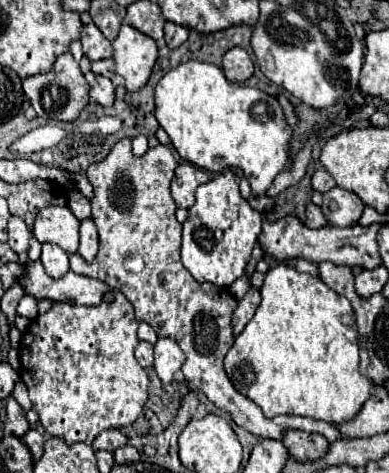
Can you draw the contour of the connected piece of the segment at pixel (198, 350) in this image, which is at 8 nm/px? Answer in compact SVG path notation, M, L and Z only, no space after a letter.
M129 137L121 139L101 163L95 163L93 165L95 169L103 169L97 175L99 185L95 185L95 197L93 197L93 217L95 217L95 225L99 231L99 253L91 263L85 261L79 253L73 253L71 255L71 271L105 281L109 287L123 291L125 297L133 303L135 317L139 323L149 323L159 337L177 339L179 347L183 349L183 353L187 357L181 371L183 371L187 383L191 383L189 387L205 393L207 399L215 407L227 411L239 427L247 429L249 433L253 433L257 437L269 437L269 439L281 439L283 431L289 427L309 431L309 433L321 433L327 441L341 439L341 433L331 423L317 421L311 417L283 415L283 417L269 419L261 413L261 409L253 401L249 401L245 395L241 395L241 393L237 393L237 389L233 389L233 383L229 381L229 377L223 369L223 359L235 341L235 337L231 333L231 313L237 307L237 299L231 295L229 289L221 289L221 287L217 289L211 283L197 283L191 277L191 273L181 265L181 259L179 259L181 223L175 219L177 205L169 193L169 183L173 179L177 165L179 165L179 161L177 161L175 153L167 145L161 145L161 143L155 149L149 149L143 157L135 157L131 151Z

